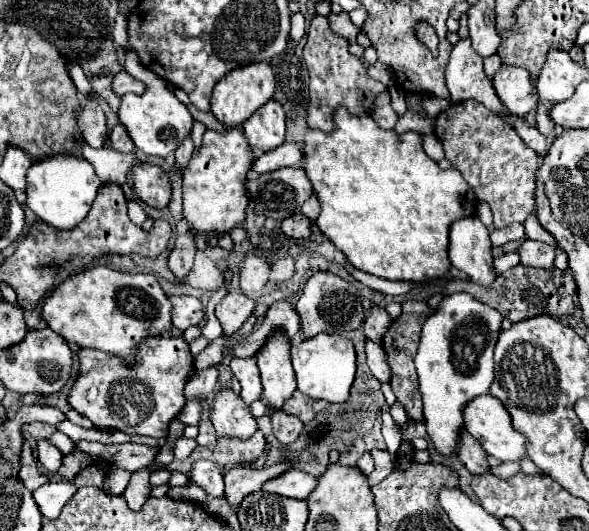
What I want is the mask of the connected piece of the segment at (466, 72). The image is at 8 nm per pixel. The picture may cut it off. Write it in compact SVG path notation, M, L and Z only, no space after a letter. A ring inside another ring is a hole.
M460 40L446 66L446 86L450 90L450 100L476 100L490 108L494 114L502 112L500 100L492 92L492 82L484 76L482 56L476 56L470 40Z

